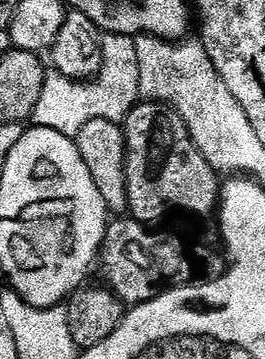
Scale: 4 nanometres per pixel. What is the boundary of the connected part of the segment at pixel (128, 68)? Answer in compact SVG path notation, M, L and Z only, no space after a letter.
M111 40L104 43L102 68L88 81L65 78L59 72L47 72L41 96L34 108L32 123L36 127L57 130L75 138L86 123L105 118L121 124L140 101L140 62L133 40Z

